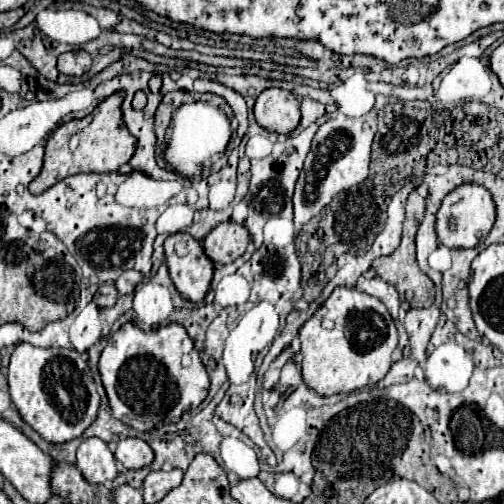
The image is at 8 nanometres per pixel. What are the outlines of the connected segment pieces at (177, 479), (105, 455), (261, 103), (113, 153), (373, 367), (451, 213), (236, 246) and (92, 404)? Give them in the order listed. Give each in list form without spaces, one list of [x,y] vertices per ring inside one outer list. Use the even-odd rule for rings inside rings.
[[[172,469],[172,471],[150,471],[148,477],[144,479],[142,493],[146,503],[158,503],[168,491],[178,487],[182,483],[182,469]]]
[[[90,437],[80,443],[76,451],[76,467],[88,483],[112,481],[118,475],[112,451],[98,437]]]
[[[266,89],[256,99],[254,117],[264,129],[288,135],[300,123],[300,99],[286,89]]]
[[[118,91],[114,95],[110,95],[106,101],[102,101],[100,105],[96,105],[96,109],[86,115],[84,119],[74,119],[68,123],[62,123],[60,127],[56,127],[52,131],[52,135],[48,137],[46,143],[46,155],[44,155],[44,165],[40,175],[30,183],[30,193],[38,195],[42,191],[46,191],[48,187],[52,187],[56,181],[68,177],[68,175],[76,175],[76,173],[110,173],[110,171],[118,171],[120,165],[128,163],[130,157],[136,151],[136,137],[132,133],[128,133],[128,127],[124,125],[122,119],[122,101],[124,101],[125,93]],[[78,137],[78,145],[74,149],[70,149],[70,139]]]
[[[336,287],[332,295],[324,301],[324,305],[300,327],[298,333],[302,341],[302,377],[304,383],[320,395],[334,395],[334,393],[350,393],[362,387],[372,387],[390,371],[392,365],[392,351],[398,345],[398,331],[394,319],[390,317],[388,309],[372,295],[366,295],[356,289]],[[332,319],[336,323],[334,329],[324,329],[322,321]]]
[[[464,183],[444,197],[436,213],[436,233],[440,243],[450,249],[470,249],[476,247],[490,233],[494,221],[496,221],[496,203],[492,193],[488,193],[484,185]]]
[[[224,221],[216,225],[204,239],[204,251],[214,263],[232,263],[244,255],[250,243],[248,229],[236,221]]]
[[[16,345],[10,355],[8,385],[12,401],[22,419],[48,443],[66,443],[80,437],[96,419],[100,395],[92,379],[88,361],[76,349]]]

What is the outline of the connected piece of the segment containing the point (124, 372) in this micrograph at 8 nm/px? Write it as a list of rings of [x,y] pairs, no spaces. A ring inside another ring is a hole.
[[[132,321],[124,323],[104,347],[98,369],[112,415],[138,431],[176,423],[188,409],[196,409],[206,399],[210,387],[194,341],[180,323],[168,323],[148,331]]]

